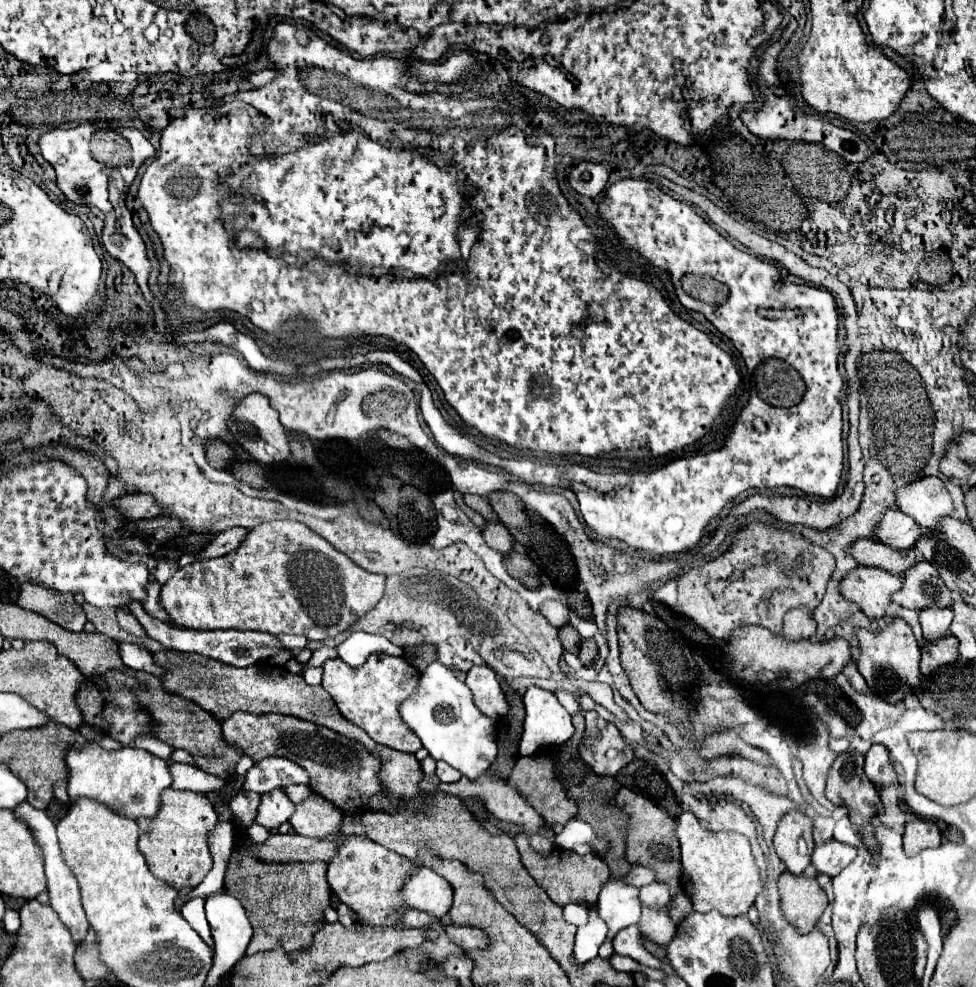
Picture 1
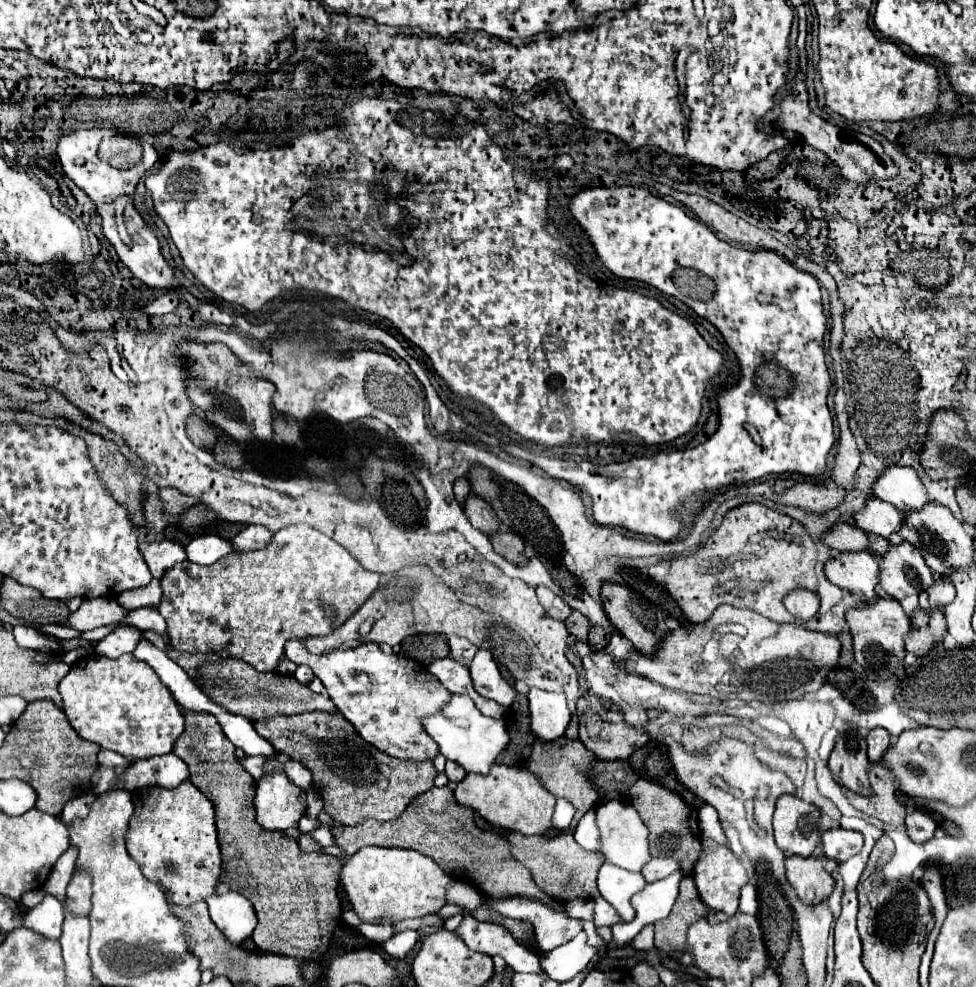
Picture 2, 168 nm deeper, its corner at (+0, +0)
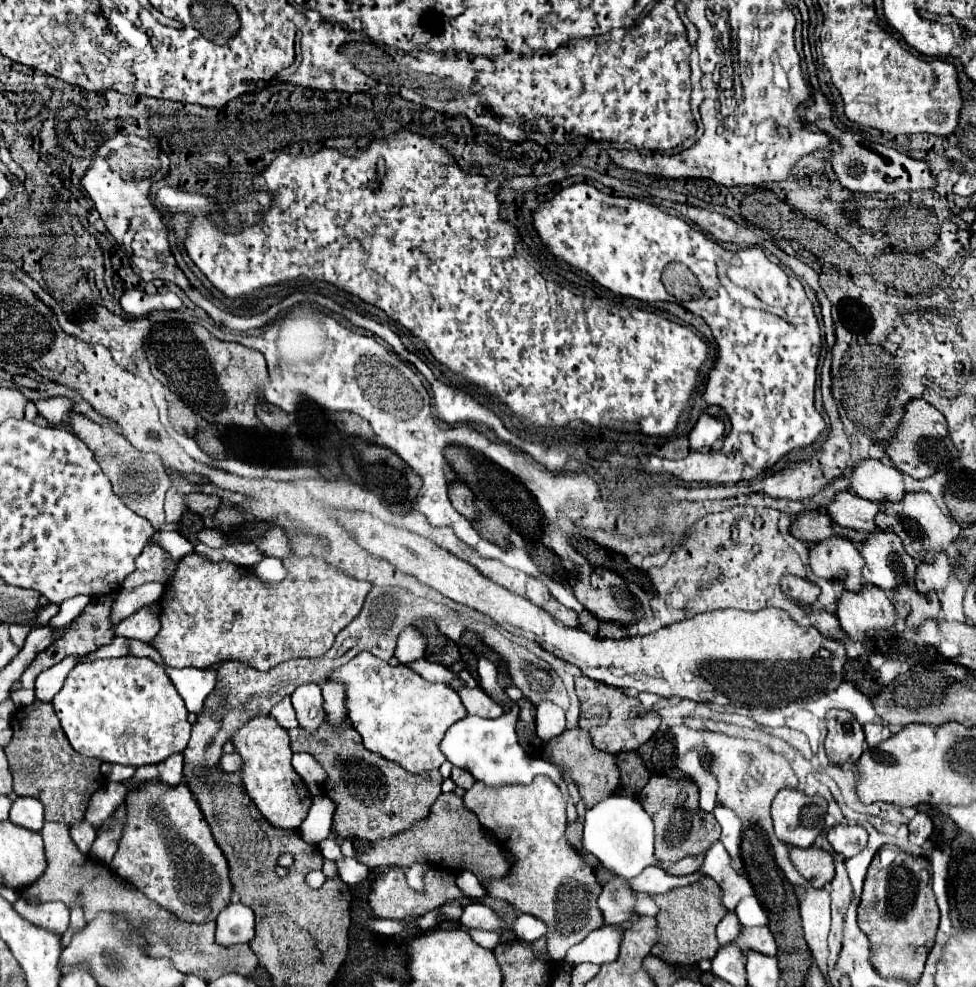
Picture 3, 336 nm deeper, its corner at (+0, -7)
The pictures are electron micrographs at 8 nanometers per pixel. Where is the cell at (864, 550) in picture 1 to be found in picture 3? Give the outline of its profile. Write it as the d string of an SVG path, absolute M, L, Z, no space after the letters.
M819 511L799 515L795 519L795 523L791 525L791 535L809 543L809 545L821 543L821 541L831 539L831 537L841 537L835 533L831 517L827 513L819 513Z

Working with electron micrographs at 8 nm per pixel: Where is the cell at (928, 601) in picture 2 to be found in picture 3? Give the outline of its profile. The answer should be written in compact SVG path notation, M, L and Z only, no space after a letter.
M939 553L933 563L919 563L917 565L917 577L915 577L915 585L919 593L929 593L929 591L943 591L947 587L947 581L951 577L951 565L947 561L945 553Z

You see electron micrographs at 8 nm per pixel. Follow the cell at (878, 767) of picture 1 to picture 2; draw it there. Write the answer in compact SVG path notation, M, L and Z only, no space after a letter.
M873 728L867 734L867 744L869 744L869 760L871 762L879 762L885 748L891 744L891 736L885 728Z

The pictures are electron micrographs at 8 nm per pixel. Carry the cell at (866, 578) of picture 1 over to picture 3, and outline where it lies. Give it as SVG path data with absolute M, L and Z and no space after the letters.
M827 539L817 543L809 553L811 569L817 577L839 581L847 591L863 589L863 565L859 549L849 539Z

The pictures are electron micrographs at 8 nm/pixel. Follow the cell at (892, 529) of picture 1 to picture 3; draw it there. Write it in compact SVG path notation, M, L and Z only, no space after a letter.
M843 491L837 493L833 503L827 507L833 521L837 521L841 527L873 533L877 529L875 515L879 511L879 505L867 499L861 499L855 493Z

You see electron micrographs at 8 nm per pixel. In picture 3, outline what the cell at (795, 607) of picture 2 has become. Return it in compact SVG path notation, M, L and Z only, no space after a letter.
M785 575L781 579L781 589L785 593L787 599L791 601L799 601L799 603L805 603L805 605L815 605L815 601L819 599L819 587L807 579L799 579L799 577L793 577L793 575Z

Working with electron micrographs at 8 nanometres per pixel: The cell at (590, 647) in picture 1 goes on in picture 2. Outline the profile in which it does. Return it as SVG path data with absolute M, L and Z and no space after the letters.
M593 626L589 630L589 646L591 648L605 648L607 646L607 630L603 626Z

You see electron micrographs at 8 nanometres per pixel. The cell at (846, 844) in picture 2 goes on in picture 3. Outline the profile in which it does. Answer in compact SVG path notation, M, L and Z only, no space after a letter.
M841 823L841 825L829 829L827 839L829 839L831 847L835 849L835 853L849 859L865 847L867 831L855 823Z

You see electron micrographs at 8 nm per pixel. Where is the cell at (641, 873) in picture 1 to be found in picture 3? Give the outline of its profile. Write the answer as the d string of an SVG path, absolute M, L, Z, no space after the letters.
M703 855L685 857L685 859L677 861L677 863L673 863L671 867L667 867L665 873L669 873L669 875L689 875L689 873L695 873L699 869L701 861L703 861Z

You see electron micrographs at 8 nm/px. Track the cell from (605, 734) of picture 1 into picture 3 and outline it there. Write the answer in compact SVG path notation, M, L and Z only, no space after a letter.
M577 677L575 679L575 691L581 701L581 717L579 717L579 727L591 735L591 741L597 749L619 755L625 751L635 751L643 743L647 743L653 733L657 731L661 719L655 711L645 713L641 703L633 697L623 695L619 689L609 687L605 683L597 683L589 677Z

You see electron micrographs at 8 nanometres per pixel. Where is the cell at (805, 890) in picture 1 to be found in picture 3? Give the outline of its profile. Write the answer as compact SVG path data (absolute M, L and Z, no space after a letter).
M793 847L789 851L791 863L793 867L805 877L809 879L811 887L821 889L827 883L833 881L835 877L835 869L833 869L833 857L817 847L809 847L809 849L797 849Z

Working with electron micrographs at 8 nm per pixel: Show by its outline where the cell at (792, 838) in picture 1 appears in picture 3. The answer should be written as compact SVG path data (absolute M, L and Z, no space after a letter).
M781 789L771 805L775 835L781 843L809 849L823 831L827 801L823 797L807 797L797 789Z

